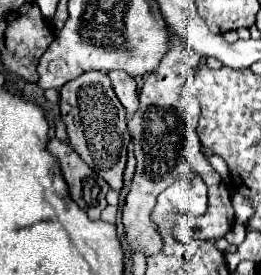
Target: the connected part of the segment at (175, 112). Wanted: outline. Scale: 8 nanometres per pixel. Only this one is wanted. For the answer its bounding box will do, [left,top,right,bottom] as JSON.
[122,35,234,257]

